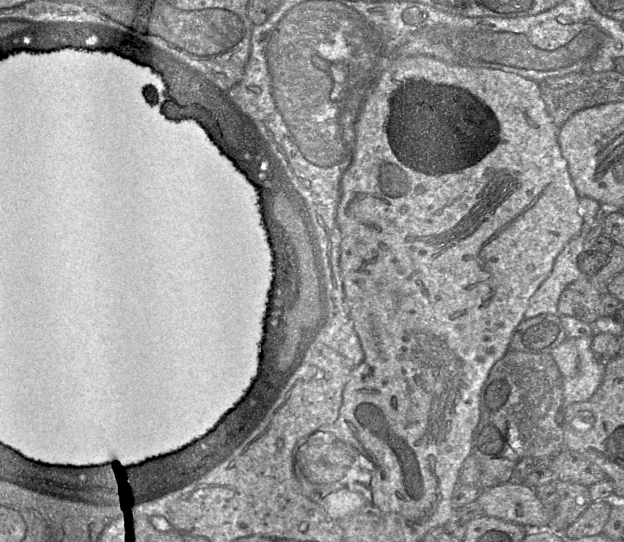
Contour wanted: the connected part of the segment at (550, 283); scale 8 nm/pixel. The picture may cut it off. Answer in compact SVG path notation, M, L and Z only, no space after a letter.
M583 224L580 233L571 239L556 257L550 275L530 298L524 319L540 314L559 314L557 305L560 294L569 284L583 276L577 260L584 251L584 239L589 231L590 226Z

